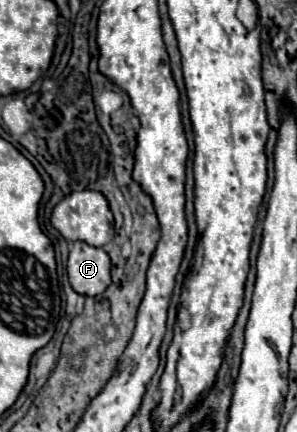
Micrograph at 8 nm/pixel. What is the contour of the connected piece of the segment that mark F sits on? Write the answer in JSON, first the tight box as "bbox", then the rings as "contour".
{"bbox":[68,241,110,297],"contour":[[[76,241],[68,255],[68,281],[84,297],[94,297],[110,285],[110,257],[104,249]]]}

